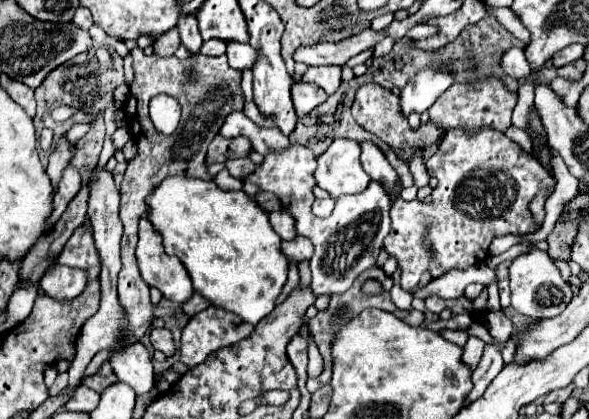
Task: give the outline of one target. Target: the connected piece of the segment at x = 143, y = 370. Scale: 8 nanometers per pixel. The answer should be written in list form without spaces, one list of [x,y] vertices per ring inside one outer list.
[[[134,343],[122,353],[114,353],[110,357],[110,365],[116,377],[128,383],[138,395],[148,393],[154,387],[154,367],[152,355],[146,351],[142,343]]]

